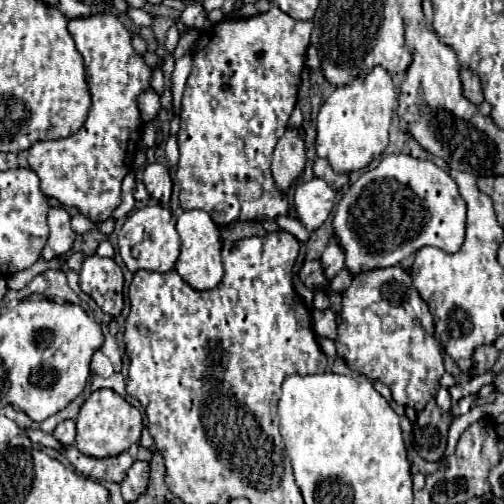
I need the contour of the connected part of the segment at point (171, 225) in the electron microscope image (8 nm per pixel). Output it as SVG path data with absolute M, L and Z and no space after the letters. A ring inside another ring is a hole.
M160 205L134 211L118 233L118 249L128 271L132 273L140 269L170 271L180 255L180 235L176 233L176 221L172 219L172 213Z

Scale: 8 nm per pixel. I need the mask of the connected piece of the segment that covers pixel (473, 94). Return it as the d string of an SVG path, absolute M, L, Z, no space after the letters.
M462 69L460 77L462 77L464 95L466 95L472 103L480 105L480 103L484 101L484 93L482 93L482 83L480 83L480 79L476 77L476 73L472 73L472 71L468 71L468 69Z

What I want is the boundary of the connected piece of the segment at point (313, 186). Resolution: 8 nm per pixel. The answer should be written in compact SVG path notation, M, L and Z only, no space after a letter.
M314 177L308 183L300 183L294 193L294 207L298 219L306 225L308 231L318 229L330 215L334 207L336 191L324 181Z

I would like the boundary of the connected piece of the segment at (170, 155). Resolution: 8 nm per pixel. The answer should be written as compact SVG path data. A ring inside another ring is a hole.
M170 135L170 139L166 141L166 159L168 159L170 167L176 169L176 163L178 163L178 141L176 141L176 135Z

